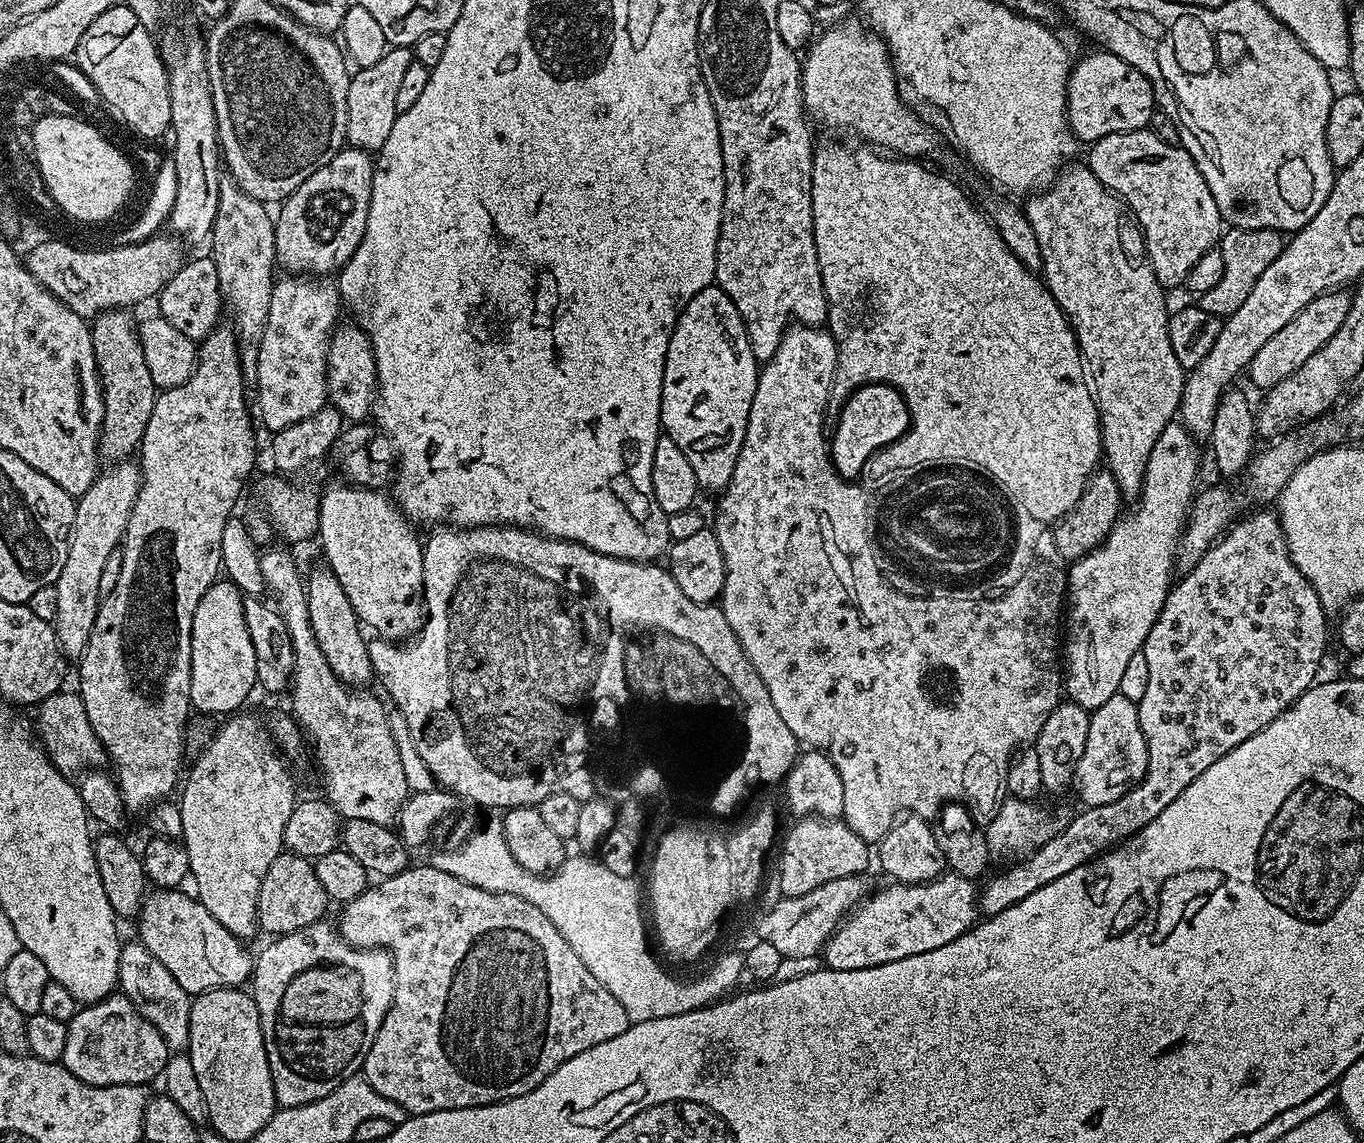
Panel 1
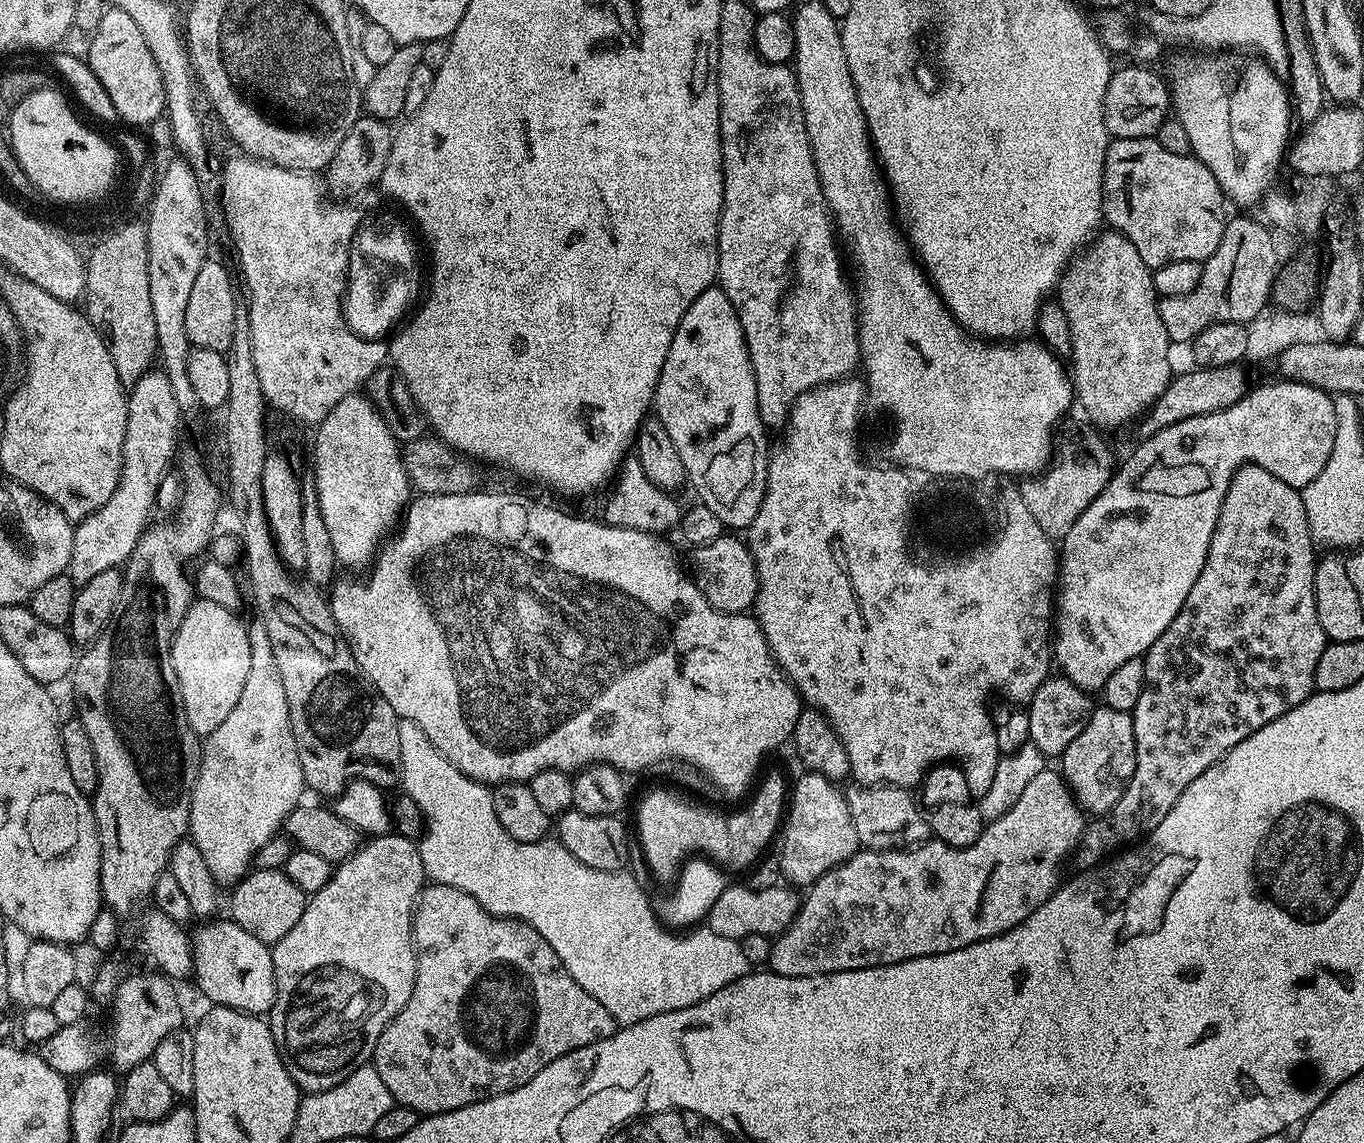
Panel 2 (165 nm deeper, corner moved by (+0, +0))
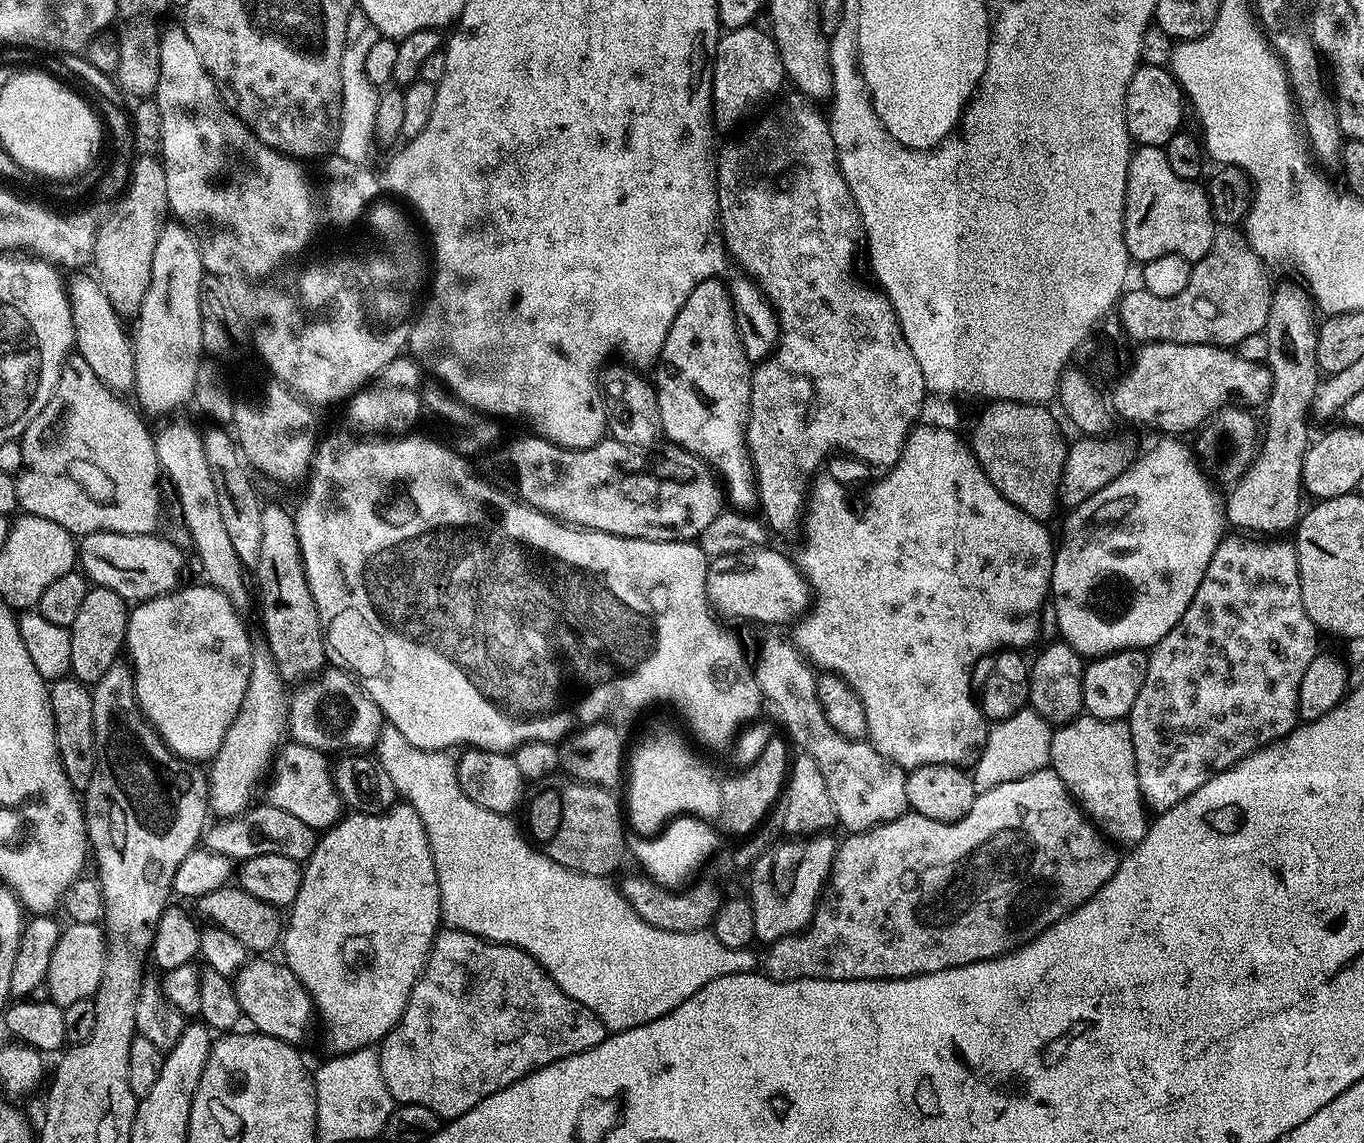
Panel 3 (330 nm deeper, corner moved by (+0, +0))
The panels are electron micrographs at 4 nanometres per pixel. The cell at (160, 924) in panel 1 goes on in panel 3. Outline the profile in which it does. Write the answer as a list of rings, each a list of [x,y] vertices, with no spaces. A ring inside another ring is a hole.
[[[252,958],[241,965],[234,977],[238,1006],[243,1019],[248,1019],[255,1031],[284,1040],[293,1046],[299,1045],[299,1040],[308,1028],[308,1019],[314,1016],[312,999],[287,964],[275,964],[268,959],[272,958]]]

